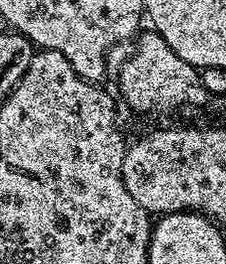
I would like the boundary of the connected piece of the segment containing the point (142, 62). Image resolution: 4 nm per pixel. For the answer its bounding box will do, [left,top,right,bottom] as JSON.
[120,32,210,113]

